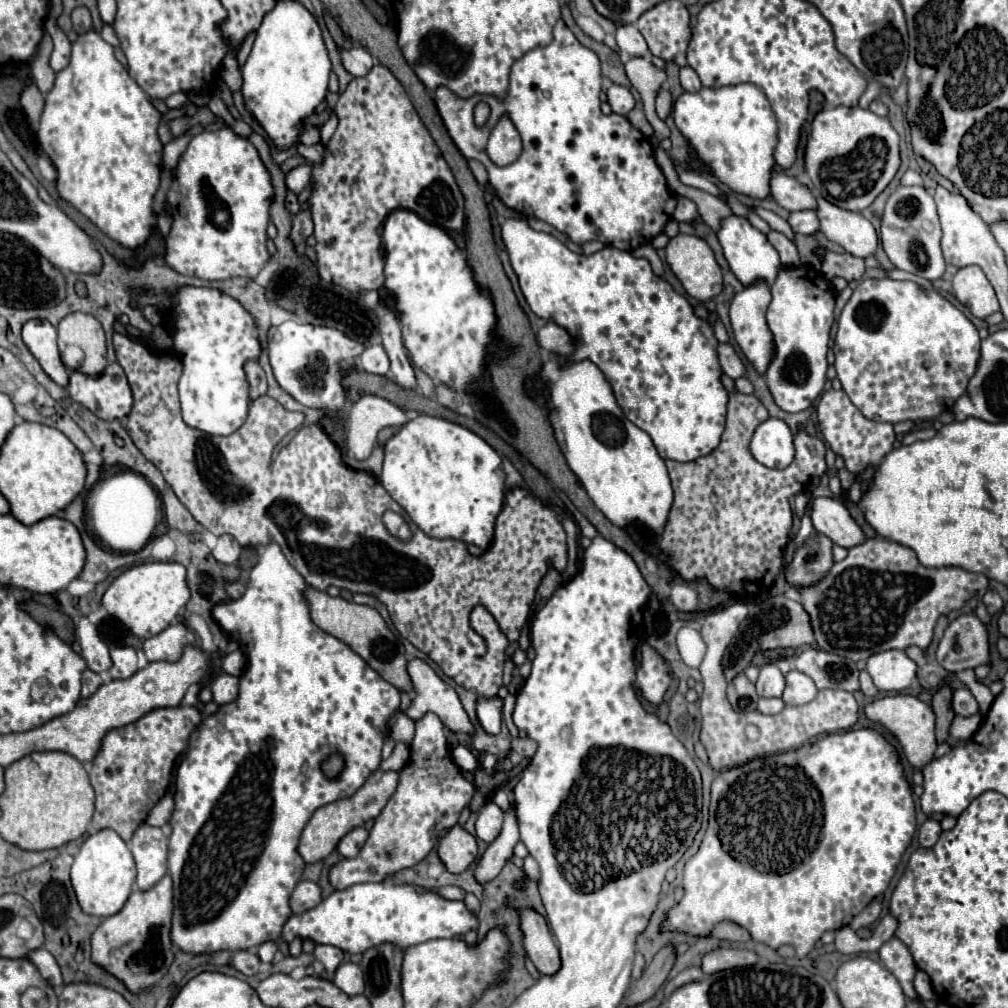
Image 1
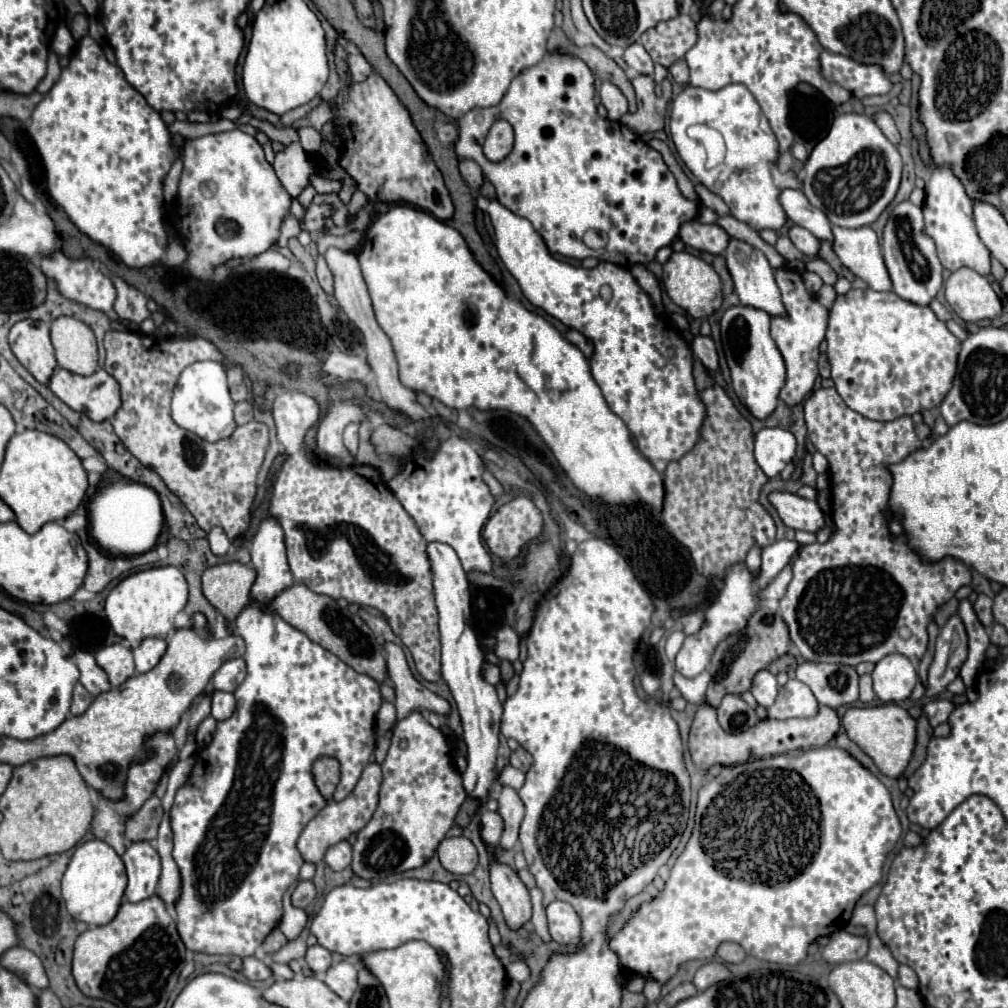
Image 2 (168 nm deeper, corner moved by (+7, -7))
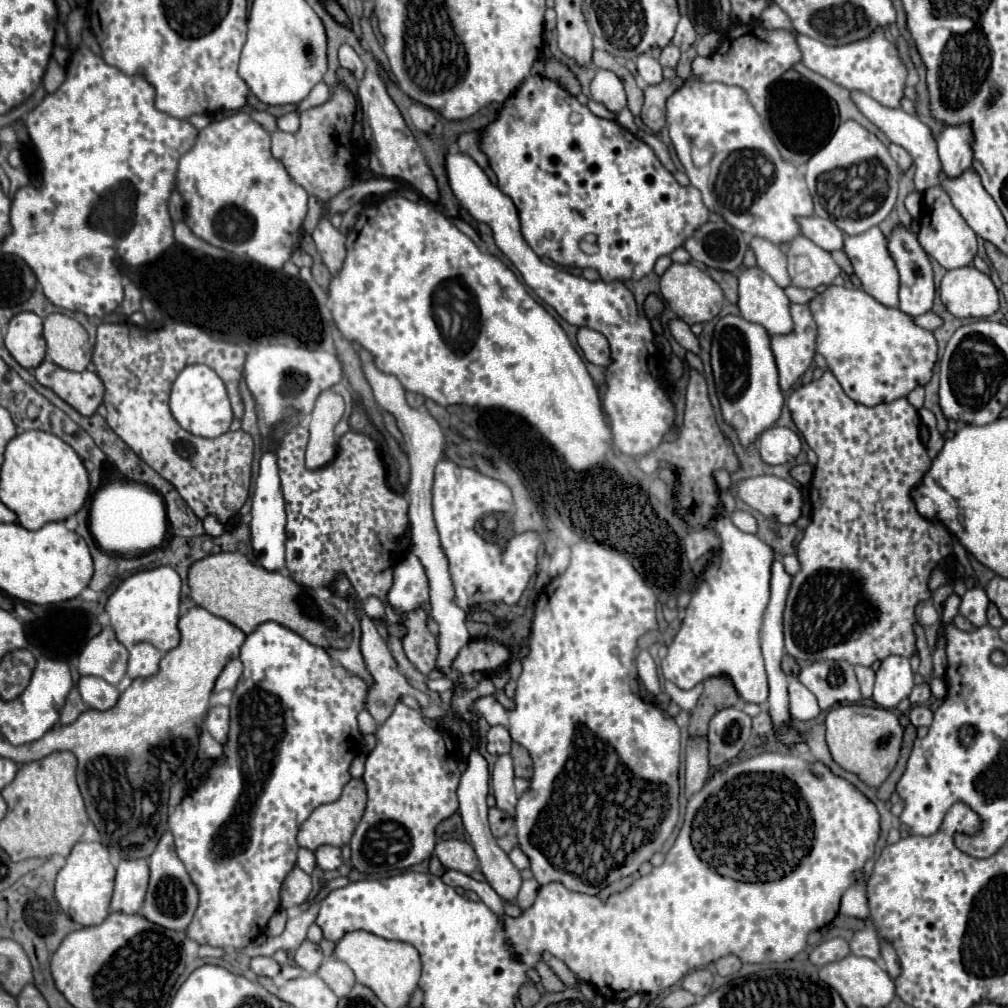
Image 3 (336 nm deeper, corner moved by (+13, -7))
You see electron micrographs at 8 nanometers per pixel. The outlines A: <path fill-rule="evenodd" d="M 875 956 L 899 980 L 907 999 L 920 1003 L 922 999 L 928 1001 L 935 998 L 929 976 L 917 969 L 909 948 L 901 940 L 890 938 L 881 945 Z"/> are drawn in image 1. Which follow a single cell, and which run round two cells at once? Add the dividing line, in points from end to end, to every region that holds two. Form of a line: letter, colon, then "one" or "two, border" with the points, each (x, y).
A: two, border (917, 969), (912, 983), (914, 990), (922, 998)

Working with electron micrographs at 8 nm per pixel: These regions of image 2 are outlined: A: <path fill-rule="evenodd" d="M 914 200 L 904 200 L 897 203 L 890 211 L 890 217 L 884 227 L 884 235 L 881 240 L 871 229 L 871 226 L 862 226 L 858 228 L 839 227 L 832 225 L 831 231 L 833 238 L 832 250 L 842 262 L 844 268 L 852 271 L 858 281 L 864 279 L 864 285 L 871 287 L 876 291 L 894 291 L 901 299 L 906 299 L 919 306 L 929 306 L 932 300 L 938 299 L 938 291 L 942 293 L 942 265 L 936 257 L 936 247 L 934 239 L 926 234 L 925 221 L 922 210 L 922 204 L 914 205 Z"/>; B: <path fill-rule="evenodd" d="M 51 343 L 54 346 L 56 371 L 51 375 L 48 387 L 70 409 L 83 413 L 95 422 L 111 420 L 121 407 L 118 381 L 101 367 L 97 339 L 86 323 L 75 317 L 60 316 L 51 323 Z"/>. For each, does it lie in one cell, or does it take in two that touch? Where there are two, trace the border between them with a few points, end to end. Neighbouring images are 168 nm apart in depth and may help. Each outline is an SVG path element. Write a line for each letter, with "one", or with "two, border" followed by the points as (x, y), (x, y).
A: two, border (880, 240), (880, 254), (891, 282), (891, 289)
B: two, border (100, 367), (89, 375), (75, 374), (64, 368), (57, 368)

